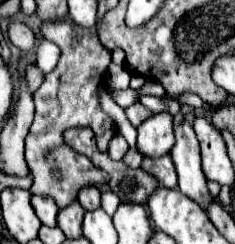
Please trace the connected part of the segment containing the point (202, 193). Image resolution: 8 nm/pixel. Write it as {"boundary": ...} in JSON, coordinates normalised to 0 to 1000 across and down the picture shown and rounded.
{"boundary":[[[796,496],[745,520],[745,602],[728,611],[728,652],[762,717],[762,783],[847,832],[855,857],[881,857],[915,807],[881,775],[881,725],[855,693],[838,561]]]}

